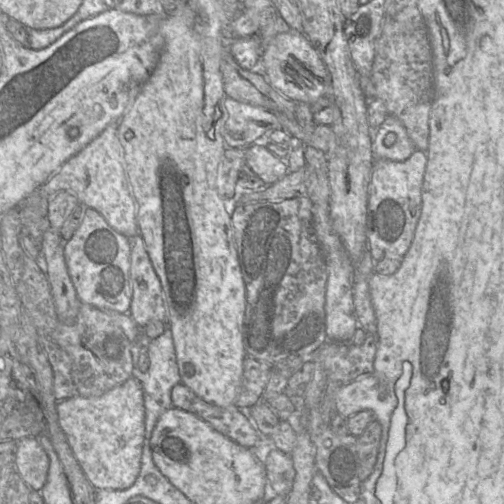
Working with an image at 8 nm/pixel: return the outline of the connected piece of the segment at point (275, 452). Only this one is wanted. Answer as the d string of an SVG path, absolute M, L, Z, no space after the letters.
M273 447L265 459L264 466L270 495L287 497L295 477L291 456Z

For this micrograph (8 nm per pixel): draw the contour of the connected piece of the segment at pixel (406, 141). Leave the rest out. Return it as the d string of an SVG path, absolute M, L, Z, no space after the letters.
M388 115L377 129L372 129L374 160L405 161L415 150L406 128L393 115Z

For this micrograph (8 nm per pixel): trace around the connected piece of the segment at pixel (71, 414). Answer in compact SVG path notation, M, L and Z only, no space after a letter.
M131 376L100 396L57 401L58 423L71 450L92 486L98 489L129 488L140 471L144 439L143 390Z

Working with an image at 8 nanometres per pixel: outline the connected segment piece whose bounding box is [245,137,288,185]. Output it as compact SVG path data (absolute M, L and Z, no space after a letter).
M266 137L246 149L245 162L266 185L280 180L288 173L287 162L267 148Z

